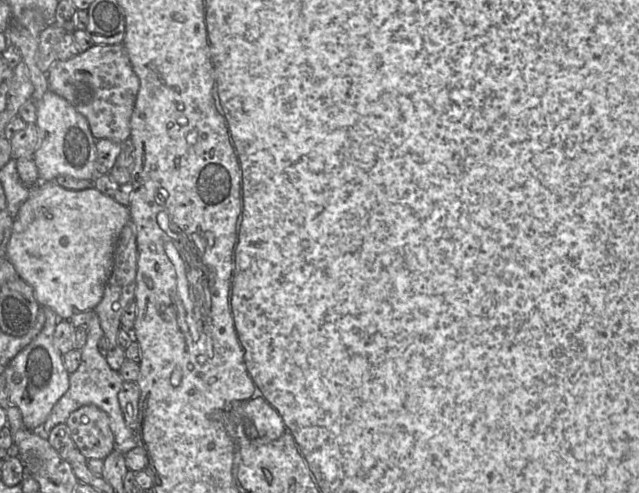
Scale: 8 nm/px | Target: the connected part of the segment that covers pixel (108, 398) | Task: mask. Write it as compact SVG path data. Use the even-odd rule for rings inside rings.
M96 313L92 317L87 333L87 342L81 349L81 363L77 370L69 375L69 388L53 407L50 415L39 430L39 435L48 439L51 430L55 426L65 423L73 411L85 405L95 405L107 413L110 418L110 427L115 438L114 449L126 455L128 451L137 446L136 435L126 426L118 401L118 394L123 386L124 380L119 372L110 368L106 357L98 349L98 344L104 336L104 331L101 327L99 316Z

